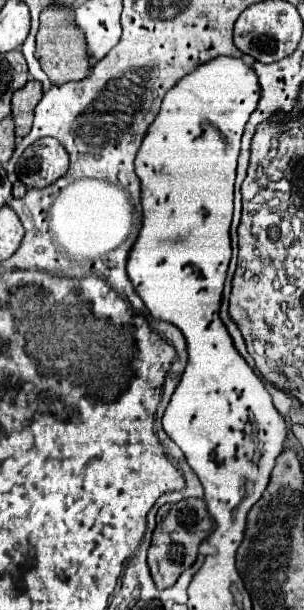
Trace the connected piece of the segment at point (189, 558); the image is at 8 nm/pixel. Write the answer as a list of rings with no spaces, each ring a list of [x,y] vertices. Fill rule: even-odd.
[[[187,498],[177,504],[163,504],[157,512],[157,528],[153,532],[153,540],[149,546],[147,564],[153,576],[153,582],[159,590],[165,590],[177,582],[177,578],[195,564],[197,548],[207,538],[207,532],[197,530],[197,524],[207,518],[205,500],[201,498]]]

